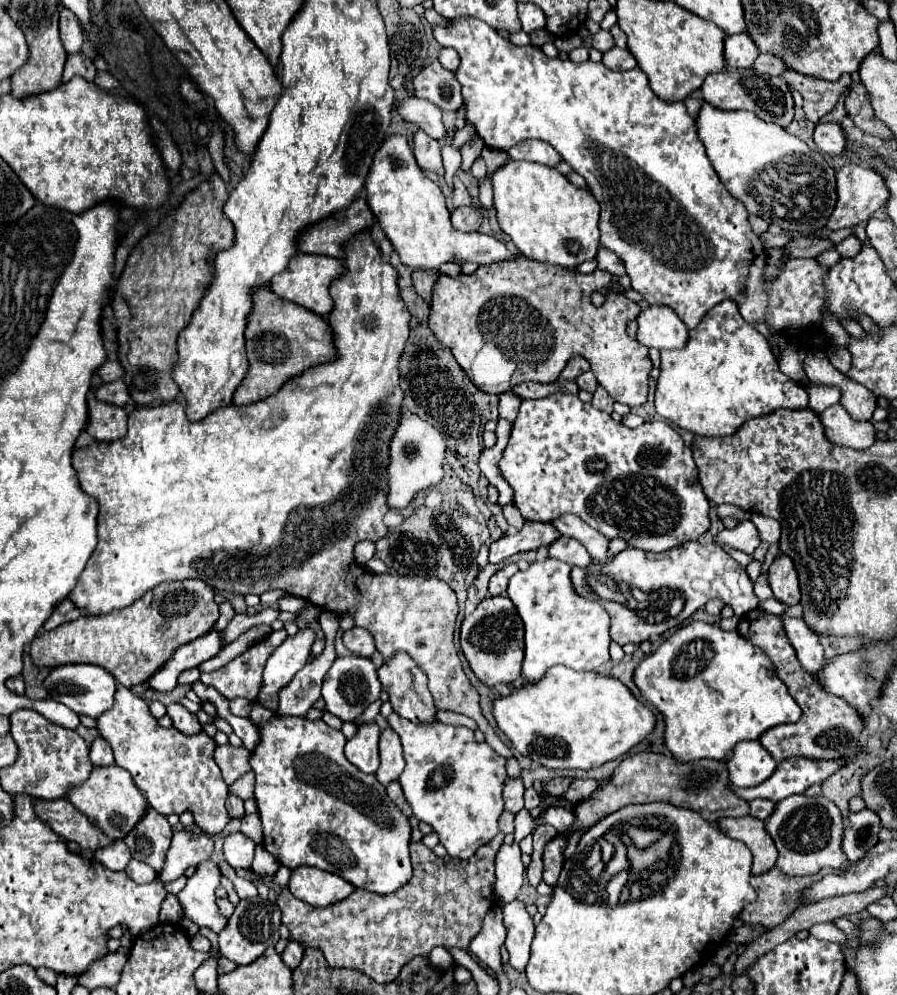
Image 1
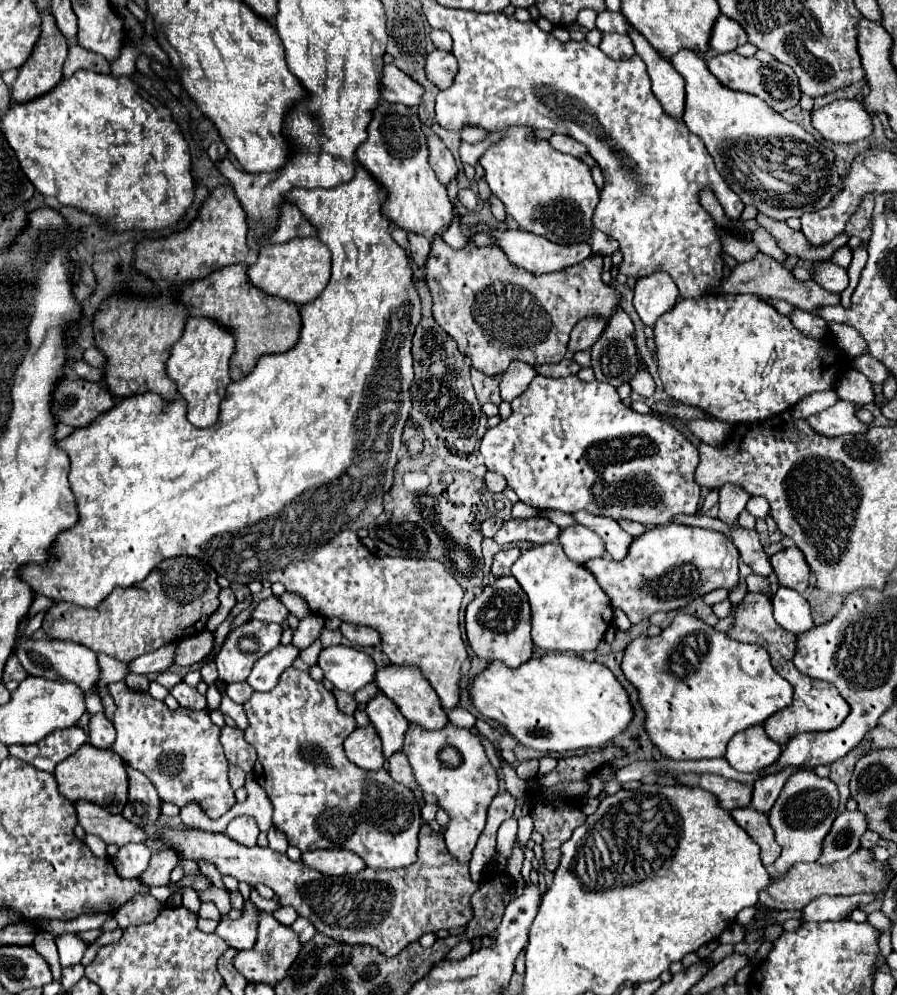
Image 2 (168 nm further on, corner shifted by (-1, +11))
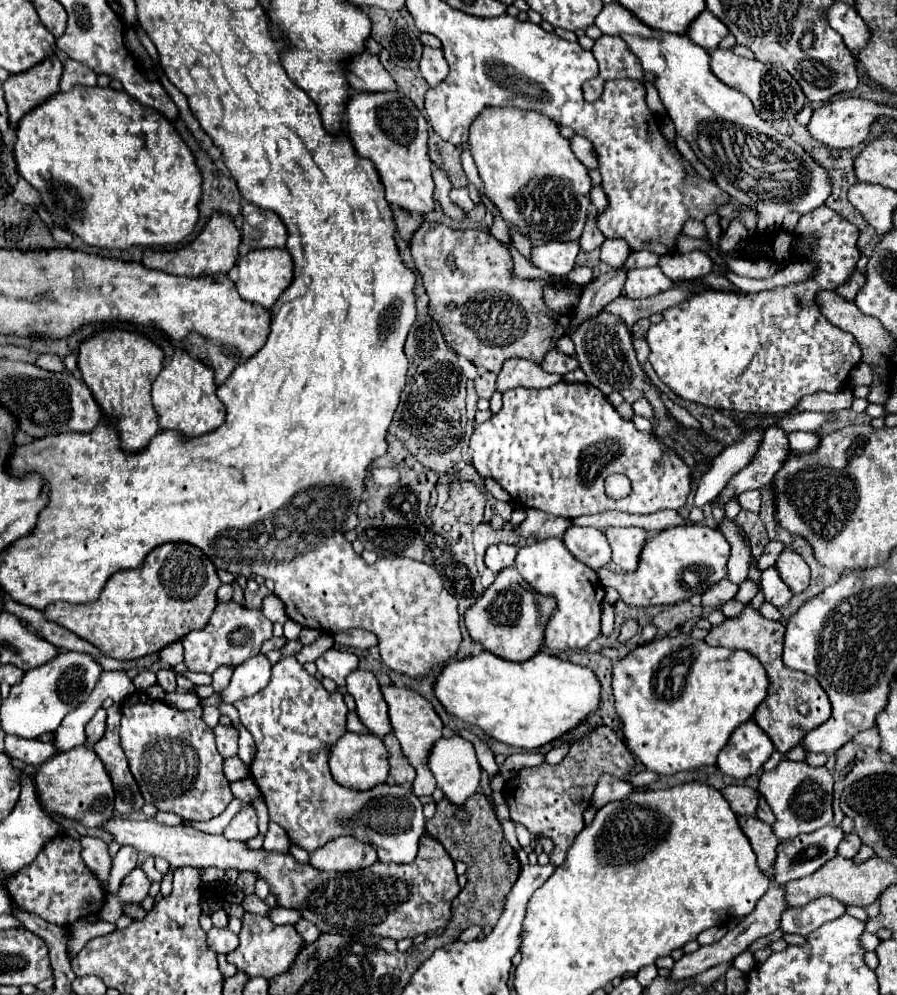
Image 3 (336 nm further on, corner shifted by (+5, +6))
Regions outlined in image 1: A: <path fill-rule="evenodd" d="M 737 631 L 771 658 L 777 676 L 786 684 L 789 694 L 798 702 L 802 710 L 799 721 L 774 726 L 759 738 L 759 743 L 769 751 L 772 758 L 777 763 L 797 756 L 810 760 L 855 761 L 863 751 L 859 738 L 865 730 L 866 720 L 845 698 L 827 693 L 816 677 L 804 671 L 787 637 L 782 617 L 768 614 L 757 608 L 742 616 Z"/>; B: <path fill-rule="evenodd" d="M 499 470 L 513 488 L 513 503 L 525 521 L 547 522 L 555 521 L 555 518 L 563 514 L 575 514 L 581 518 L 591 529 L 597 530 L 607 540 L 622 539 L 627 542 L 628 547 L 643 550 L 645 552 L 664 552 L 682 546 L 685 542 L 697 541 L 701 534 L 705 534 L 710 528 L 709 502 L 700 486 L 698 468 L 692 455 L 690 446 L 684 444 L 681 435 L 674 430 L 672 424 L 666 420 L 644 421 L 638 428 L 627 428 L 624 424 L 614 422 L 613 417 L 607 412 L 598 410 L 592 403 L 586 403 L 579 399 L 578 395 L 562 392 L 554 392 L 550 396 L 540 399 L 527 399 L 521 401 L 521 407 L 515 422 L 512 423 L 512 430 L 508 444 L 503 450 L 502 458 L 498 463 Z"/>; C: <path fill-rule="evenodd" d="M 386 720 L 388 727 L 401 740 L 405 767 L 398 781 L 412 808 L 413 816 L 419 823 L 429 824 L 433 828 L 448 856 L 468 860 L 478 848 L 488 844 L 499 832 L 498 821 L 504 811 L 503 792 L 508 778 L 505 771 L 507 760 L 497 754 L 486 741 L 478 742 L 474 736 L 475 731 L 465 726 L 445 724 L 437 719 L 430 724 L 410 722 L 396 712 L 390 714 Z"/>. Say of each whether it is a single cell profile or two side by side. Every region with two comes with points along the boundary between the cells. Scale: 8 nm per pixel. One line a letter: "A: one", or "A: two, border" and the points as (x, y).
A: one
B: one
C: one

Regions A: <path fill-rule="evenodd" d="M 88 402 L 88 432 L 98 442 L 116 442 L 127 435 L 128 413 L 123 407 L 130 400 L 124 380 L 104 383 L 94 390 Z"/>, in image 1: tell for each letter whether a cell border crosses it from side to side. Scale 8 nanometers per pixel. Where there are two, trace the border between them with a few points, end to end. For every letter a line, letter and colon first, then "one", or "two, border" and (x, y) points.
A: two, border (95, 394), (102, 401), (114, 403), (122, 407)

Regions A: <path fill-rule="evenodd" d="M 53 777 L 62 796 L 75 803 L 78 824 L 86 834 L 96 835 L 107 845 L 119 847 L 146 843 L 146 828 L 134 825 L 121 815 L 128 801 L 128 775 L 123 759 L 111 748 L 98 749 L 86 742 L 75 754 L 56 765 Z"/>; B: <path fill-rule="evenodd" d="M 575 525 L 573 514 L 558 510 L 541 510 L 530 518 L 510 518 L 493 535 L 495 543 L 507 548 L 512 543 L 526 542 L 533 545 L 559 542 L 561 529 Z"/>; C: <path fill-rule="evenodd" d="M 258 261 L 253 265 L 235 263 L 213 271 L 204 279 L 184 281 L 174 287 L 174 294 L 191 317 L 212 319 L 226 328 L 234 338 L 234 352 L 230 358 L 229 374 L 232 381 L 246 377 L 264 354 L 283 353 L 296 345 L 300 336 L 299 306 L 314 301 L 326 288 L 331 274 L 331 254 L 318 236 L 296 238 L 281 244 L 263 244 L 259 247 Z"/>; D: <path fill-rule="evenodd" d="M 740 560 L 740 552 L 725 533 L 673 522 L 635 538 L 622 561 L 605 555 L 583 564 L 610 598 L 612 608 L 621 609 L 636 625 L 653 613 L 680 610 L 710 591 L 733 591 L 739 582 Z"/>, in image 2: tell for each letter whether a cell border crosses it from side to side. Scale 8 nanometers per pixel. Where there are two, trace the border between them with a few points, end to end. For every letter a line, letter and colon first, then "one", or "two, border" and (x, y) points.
A: two, border (75, 803), (81, 799), (87, 800), (99, 804), (105, 810), (120, 814)
B: two, border (540, 514), (546, 516), (561, 528)
C: two, border (248, 266), (246, 269), (247, 278), (256, 287), (273, 296), (294, 302), (298, 306)
D: one

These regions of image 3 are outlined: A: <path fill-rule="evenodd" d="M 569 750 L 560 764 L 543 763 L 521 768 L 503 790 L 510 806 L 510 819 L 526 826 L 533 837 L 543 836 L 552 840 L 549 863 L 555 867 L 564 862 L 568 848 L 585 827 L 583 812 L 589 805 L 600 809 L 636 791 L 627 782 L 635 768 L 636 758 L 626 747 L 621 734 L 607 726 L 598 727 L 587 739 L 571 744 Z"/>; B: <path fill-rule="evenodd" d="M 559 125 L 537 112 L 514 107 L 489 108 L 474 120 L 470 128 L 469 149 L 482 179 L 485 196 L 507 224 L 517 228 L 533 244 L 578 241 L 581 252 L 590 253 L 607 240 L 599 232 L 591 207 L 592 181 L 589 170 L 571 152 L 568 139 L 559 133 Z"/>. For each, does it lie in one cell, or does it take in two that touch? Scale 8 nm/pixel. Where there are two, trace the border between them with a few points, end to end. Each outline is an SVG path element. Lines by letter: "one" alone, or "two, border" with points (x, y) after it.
A: two, border (627, 780), (620, 779), (616, 775), (607, 772), (602, 773), (596, 780), (590, 804)
B: two, border (592, 213), (586, 218), (578, 240)

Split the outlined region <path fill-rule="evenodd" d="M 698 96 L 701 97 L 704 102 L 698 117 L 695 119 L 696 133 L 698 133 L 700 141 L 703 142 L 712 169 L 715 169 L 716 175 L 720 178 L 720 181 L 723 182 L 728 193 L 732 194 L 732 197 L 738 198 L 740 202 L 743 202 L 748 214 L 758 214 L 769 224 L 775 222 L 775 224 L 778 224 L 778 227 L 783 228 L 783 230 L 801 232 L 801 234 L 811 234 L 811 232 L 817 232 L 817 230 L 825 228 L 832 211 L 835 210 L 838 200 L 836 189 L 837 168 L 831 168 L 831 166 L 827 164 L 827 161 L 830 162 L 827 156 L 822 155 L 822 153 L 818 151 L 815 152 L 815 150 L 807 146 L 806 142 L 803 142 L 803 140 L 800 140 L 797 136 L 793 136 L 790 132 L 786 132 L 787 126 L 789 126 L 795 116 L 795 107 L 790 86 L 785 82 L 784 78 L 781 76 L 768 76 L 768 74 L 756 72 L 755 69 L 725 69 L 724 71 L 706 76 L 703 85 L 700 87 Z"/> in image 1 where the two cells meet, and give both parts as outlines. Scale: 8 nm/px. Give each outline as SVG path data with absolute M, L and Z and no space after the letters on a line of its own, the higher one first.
M731 69L708 75L700 87L698 96L704 103L724 111L745 110L765 122L787 129L795 116L790 86L781 76L768 76L755 69Z
M708 103L702 104L695 119L696 133L706 149L712 169L723 182L732 197L738 198L747 208L748 214L762 216L767 223L778 224L778 227L791 232L811 234L825 228L827 221L835 210L838 200L836 189L837 168L831 168L827 156L812 150L806 142L793 136L786 129L776 124L761 120L757 115L745 110L718 110Z

